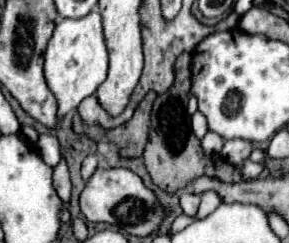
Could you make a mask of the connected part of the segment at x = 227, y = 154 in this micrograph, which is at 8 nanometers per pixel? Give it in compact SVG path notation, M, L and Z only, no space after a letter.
M227 140L225 146L223 146L223 150L221 150L221 156L223 156L229 164L233 164L235 168L241 168L243 160L249 158L251 150L253 150L253 146L251 146L251 142L247 142L247 140Z

